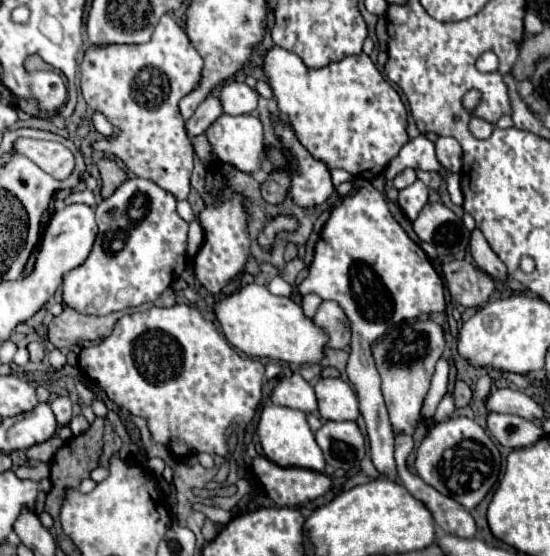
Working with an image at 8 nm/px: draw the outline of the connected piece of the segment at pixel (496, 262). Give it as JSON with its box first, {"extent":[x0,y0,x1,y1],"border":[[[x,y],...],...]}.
{"extent":[469,230,507,282],"border":[[[475,230],[471,234],[471,244],[469,244],[469,250],[471,250],[471,256],[475,260],[475,264],[485,272],[489,274],[493,280],[497,282],[507,282],[507,266],[499,260],[499,256],[491,250],[491,246],[487,244],[487,240],[483,238],[481,230]]]}

